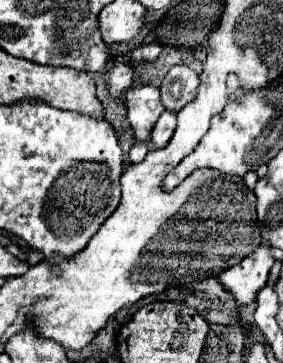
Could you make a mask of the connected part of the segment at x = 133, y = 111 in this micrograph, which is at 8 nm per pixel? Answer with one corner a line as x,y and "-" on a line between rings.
136,85
126,91
128,123
138,141
150,141
150,129
158,121
164,105
160,101
160,89
154,85

